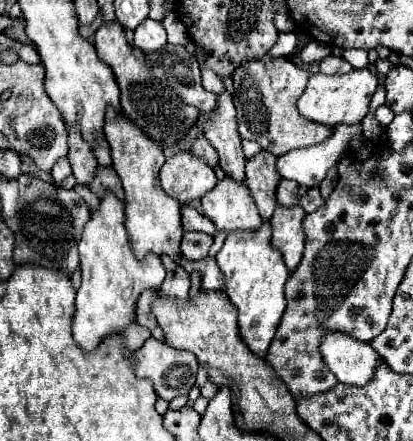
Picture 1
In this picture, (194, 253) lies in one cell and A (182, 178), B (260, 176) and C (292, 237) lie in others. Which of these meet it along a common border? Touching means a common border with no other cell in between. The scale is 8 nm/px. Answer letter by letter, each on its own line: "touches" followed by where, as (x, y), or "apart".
A: apart
B: apart
C: apart

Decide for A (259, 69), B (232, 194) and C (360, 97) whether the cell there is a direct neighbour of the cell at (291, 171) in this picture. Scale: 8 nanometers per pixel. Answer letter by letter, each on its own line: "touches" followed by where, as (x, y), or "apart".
A: touches (309, 145)
B: apart
C: touches (346, 124)

